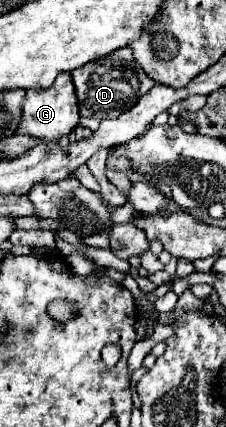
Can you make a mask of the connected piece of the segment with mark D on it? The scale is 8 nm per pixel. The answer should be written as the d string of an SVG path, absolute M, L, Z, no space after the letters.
M124 46L104 56L104 60L92 60L92 64L84 64L84 68L76 68L76 72L72 72L72 78L74 78L74 86L78 94L80 116L96 118L96 120L114 118L122 114L124 110L132 108L156 84L136 64L130 46Z

